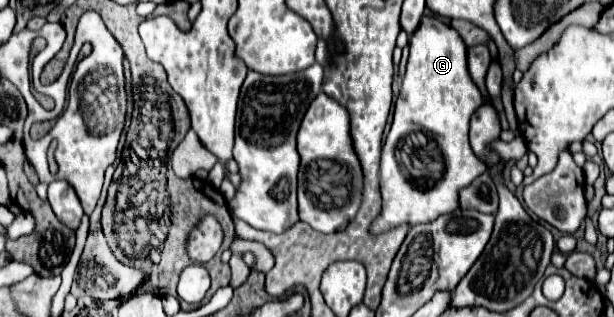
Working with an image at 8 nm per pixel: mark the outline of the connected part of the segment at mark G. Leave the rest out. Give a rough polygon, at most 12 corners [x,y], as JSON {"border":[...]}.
{"border":[[435,16],[411,54],[380,162],[373,234],[457,210],[487,166],[483,98]]}

